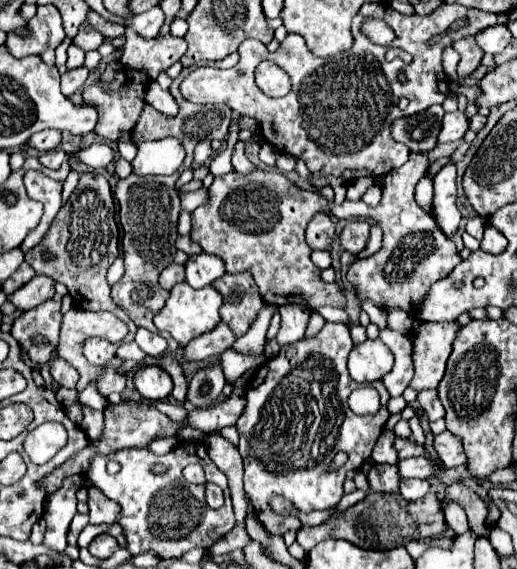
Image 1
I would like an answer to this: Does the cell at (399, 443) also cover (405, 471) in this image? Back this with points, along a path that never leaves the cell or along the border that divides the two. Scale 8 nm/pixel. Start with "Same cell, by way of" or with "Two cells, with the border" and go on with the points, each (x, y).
Two cells, with the border (400, 461), (412, 459), (414, 457), (426, 457), (427, 459), (430, 459), (430, 461), (432, 461), (433, 463), (439, 463)

